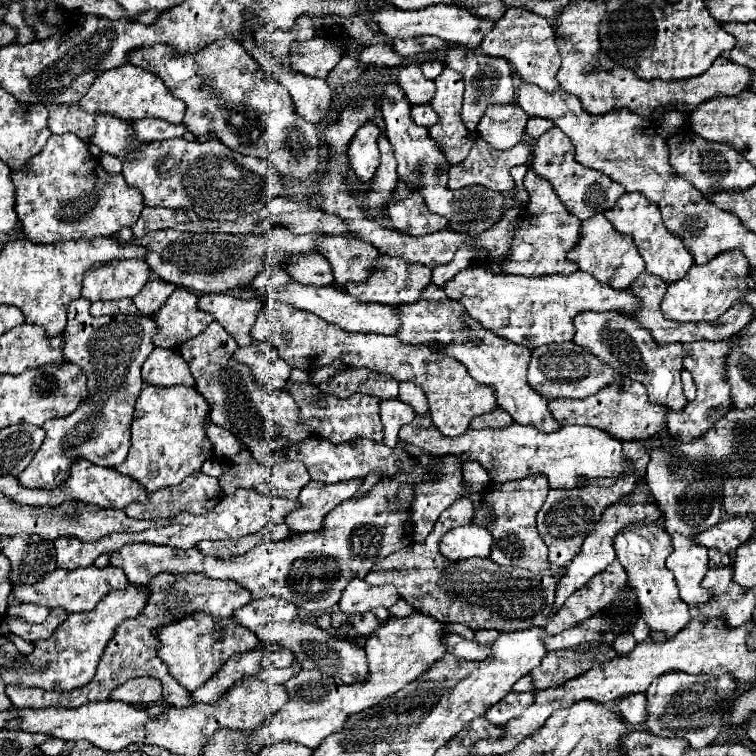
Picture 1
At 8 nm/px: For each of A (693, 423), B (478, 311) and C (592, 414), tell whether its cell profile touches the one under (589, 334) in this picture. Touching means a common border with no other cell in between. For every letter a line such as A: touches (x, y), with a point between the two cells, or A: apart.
A: touches (683, 355)
B: touches (597, 311)
C: touches (646, 391)

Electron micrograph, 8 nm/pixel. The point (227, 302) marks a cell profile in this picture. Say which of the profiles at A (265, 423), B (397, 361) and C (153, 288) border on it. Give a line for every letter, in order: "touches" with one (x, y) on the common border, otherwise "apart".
A: touches (227, 332)
B: touches (252, 322)
C: apart

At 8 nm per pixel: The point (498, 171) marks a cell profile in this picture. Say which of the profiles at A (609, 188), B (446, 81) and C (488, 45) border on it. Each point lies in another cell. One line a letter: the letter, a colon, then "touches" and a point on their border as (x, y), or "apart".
A: touches (531, 152)
B: touches (465, 156)
C: apart

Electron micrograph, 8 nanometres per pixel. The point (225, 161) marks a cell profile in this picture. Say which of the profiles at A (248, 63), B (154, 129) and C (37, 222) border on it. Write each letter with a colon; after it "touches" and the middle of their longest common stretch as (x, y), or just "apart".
A: touches (249, 155)
B: touches (149, 141)
C: touches (133, 187)

